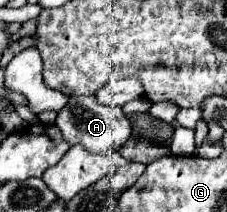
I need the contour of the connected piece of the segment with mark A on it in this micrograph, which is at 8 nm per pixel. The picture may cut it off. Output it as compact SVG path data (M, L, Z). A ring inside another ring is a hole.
M70 97L68 107L58 113L56 125L60 127L68 143L82 145L90 153L106 153L110 149L120 149L132 131L122 107L102 105L96 101L96 97Z

